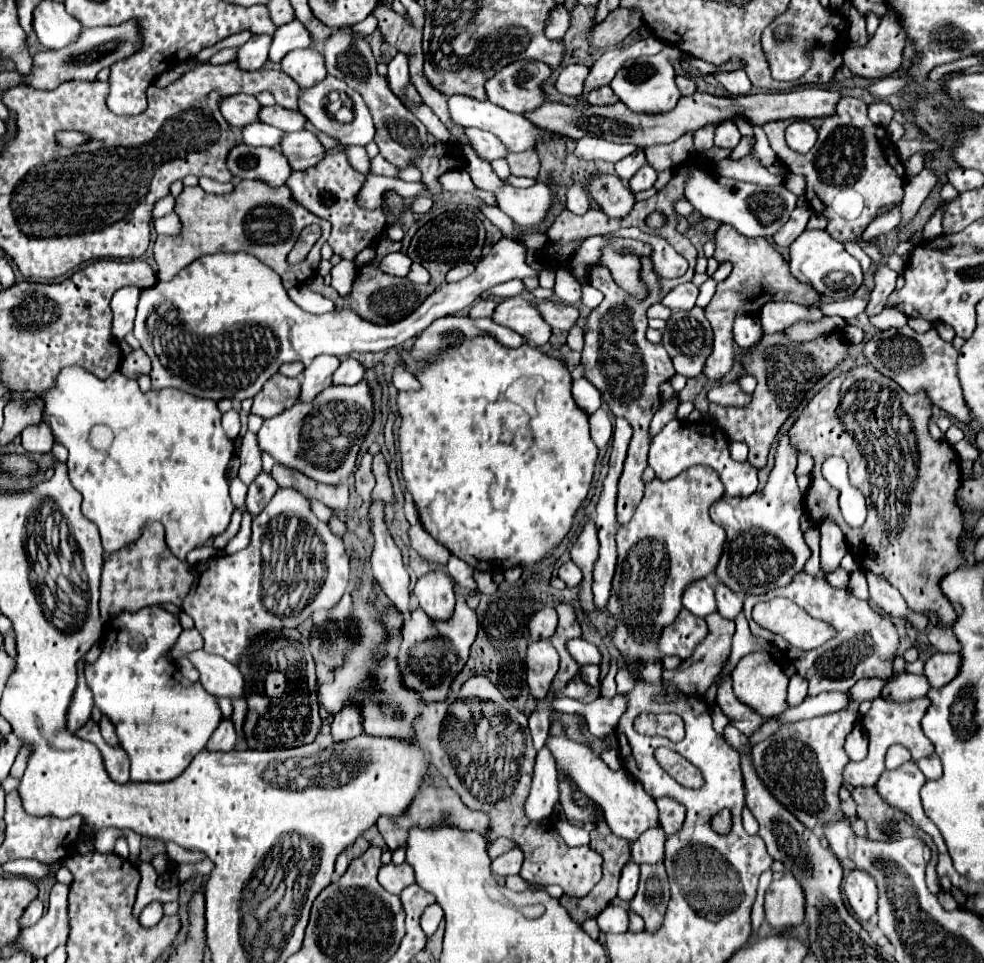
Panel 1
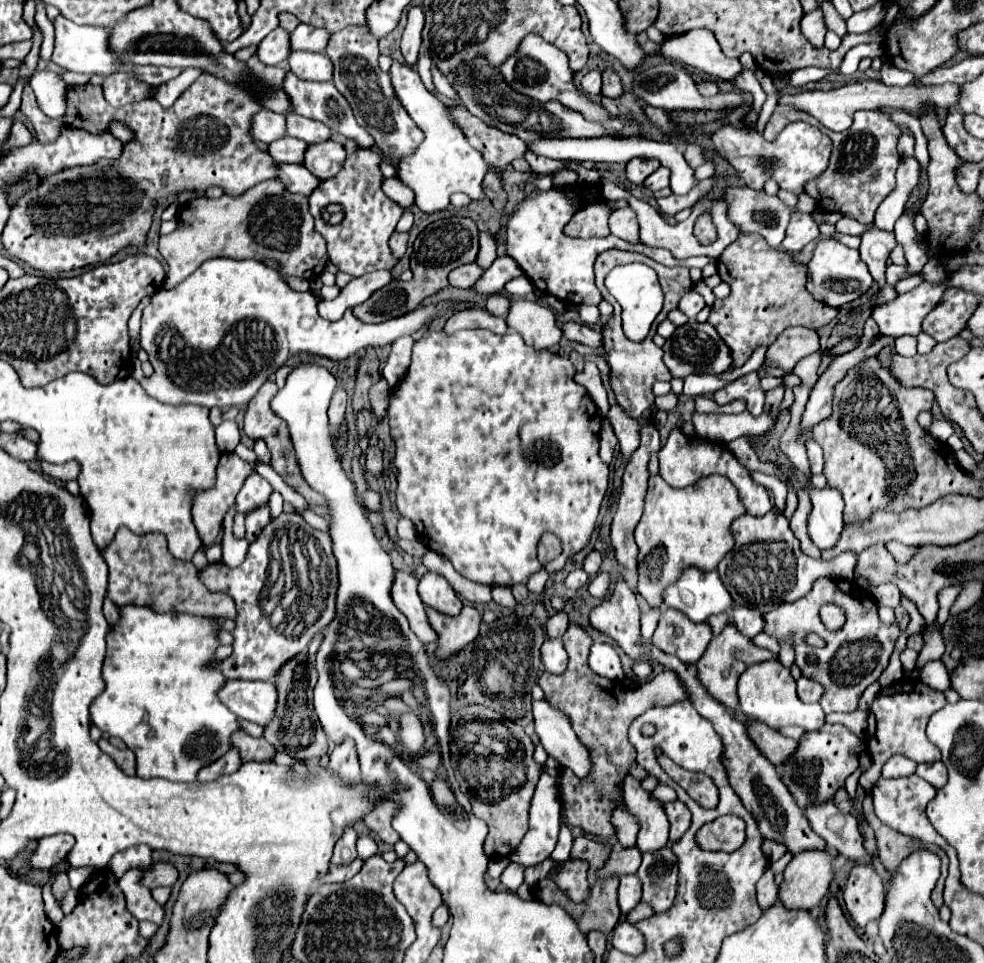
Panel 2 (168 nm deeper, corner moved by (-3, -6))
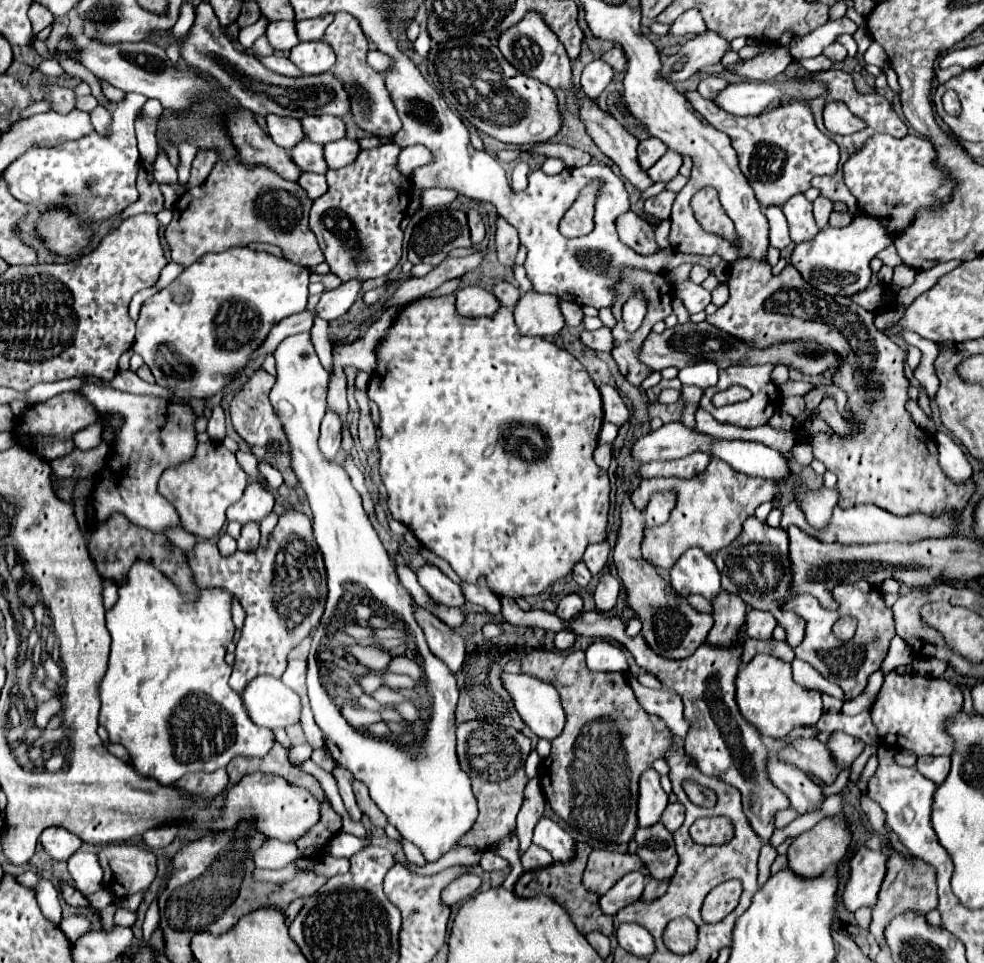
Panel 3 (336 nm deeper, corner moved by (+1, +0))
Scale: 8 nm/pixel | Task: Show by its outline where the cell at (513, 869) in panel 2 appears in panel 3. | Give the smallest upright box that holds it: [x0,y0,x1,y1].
[516,777,544,855]

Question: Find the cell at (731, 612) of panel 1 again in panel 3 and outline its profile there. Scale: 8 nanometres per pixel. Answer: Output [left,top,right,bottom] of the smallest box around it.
[746,611,776,639]

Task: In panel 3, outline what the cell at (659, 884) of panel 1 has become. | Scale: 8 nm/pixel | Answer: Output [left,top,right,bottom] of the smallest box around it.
[636,823,678,881]

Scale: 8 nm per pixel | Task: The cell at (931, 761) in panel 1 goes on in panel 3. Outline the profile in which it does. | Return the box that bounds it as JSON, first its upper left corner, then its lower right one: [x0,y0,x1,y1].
[916,757,950,785]

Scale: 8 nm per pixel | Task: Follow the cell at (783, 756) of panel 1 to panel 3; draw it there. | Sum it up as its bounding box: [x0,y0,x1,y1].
[826,731,864,767]

